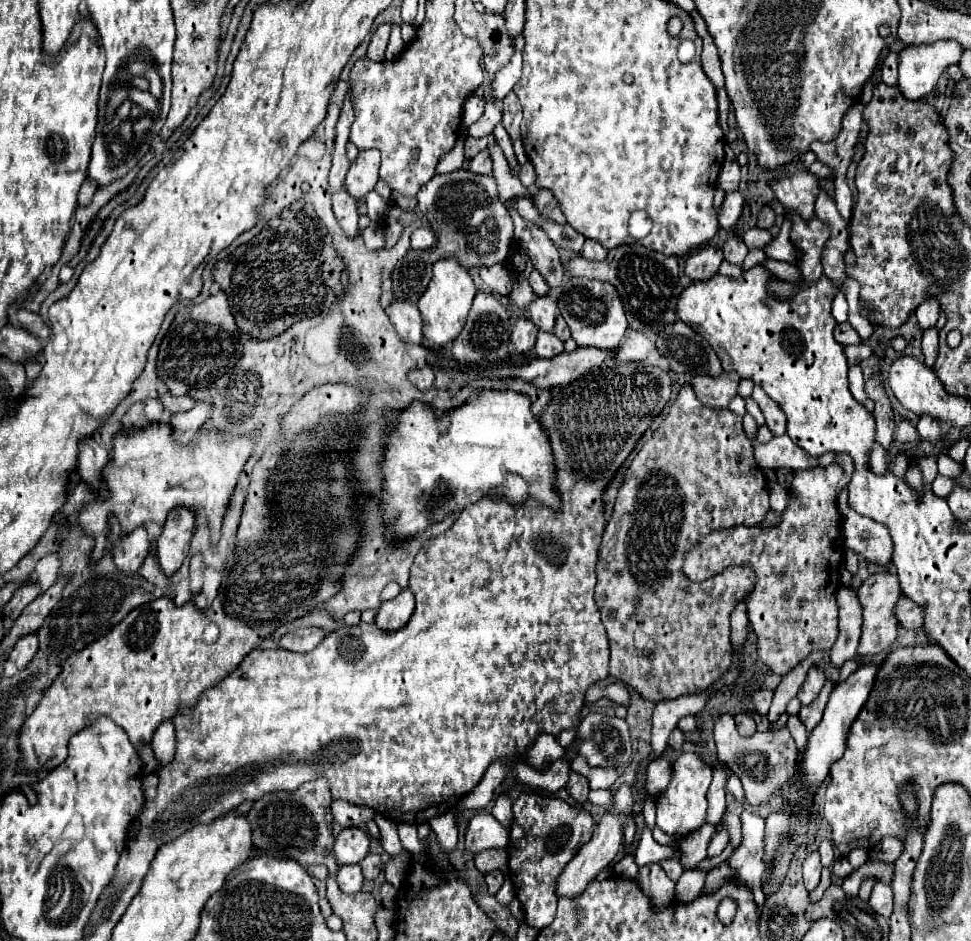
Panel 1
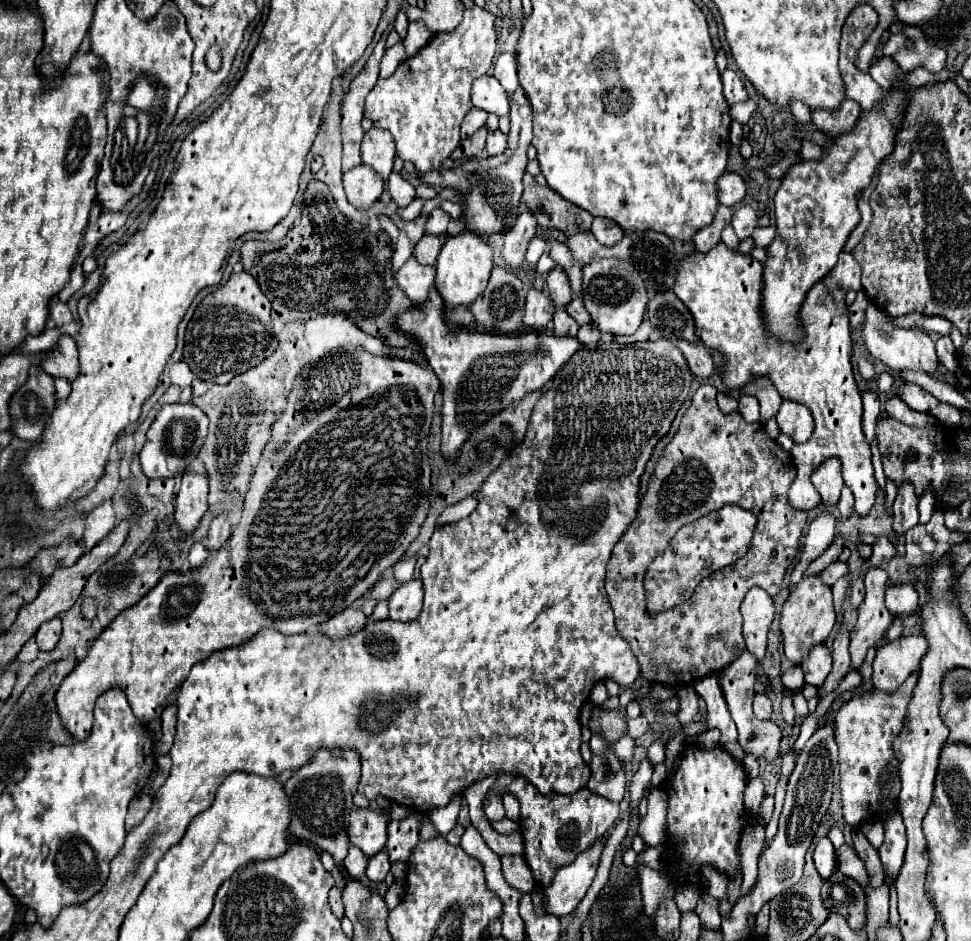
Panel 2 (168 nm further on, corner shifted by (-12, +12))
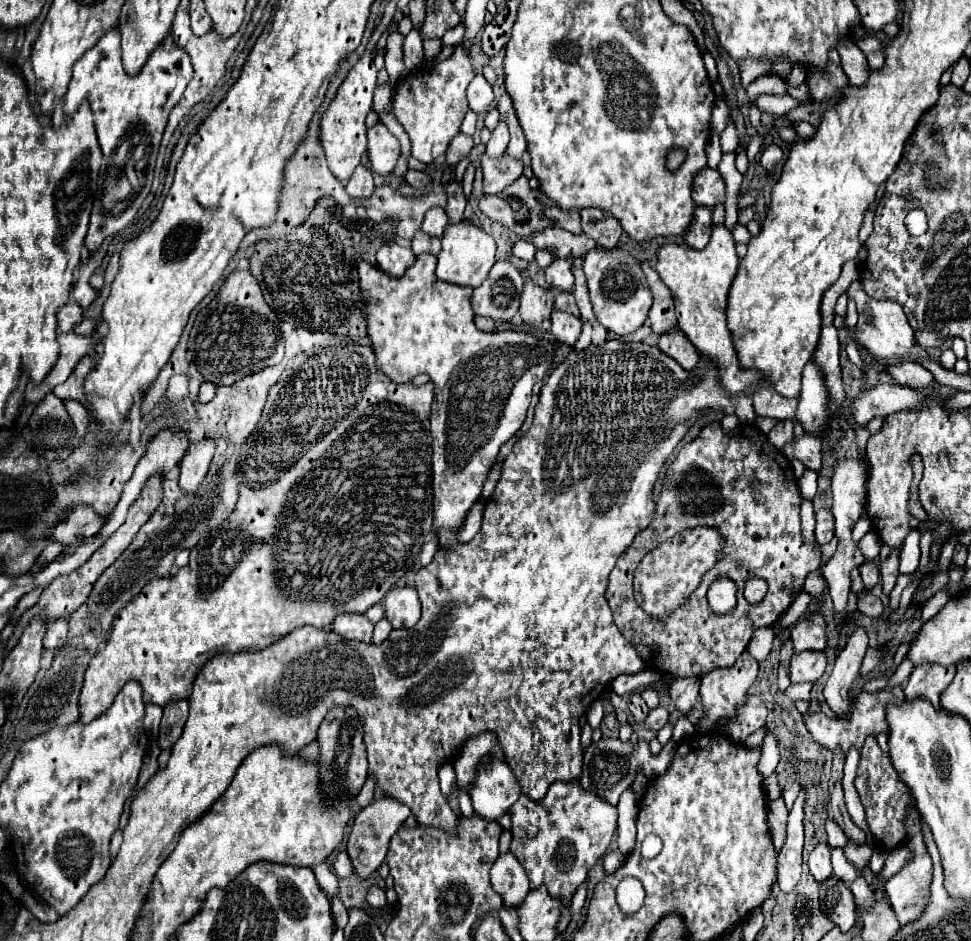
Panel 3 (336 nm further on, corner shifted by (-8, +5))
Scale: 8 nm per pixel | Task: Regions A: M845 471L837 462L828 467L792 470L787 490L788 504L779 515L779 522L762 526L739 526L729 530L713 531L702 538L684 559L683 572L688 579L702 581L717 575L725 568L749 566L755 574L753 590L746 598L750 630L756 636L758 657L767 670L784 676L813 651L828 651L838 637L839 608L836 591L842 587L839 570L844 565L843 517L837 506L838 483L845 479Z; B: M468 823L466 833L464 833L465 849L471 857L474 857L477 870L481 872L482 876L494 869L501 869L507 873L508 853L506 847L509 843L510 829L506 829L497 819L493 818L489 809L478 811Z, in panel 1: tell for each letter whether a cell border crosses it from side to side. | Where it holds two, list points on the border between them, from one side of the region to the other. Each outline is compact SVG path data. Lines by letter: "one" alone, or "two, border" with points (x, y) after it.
A: one
B: two, border (505, 848), (486, 848), (474, 858)

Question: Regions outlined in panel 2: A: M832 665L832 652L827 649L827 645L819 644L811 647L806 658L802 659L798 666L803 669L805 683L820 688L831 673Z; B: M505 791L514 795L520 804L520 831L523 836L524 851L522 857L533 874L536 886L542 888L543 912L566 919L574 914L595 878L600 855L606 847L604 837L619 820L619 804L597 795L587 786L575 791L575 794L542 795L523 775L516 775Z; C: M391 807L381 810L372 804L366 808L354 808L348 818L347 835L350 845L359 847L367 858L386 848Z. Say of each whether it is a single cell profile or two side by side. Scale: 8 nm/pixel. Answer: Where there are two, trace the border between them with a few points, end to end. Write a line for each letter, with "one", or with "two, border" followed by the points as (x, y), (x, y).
A: one
B: two, border (603, 839), (597, 840), (571, 862), (561, 866), (546, 886), (542, 888)
C: one

